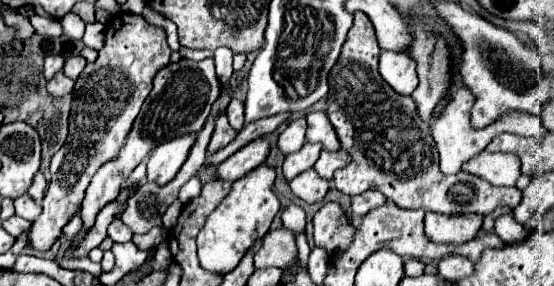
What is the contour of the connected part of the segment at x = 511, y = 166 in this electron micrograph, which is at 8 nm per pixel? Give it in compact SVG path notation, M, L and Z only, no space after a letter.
M482 151L474 159L470 159L470 163L466 163L466 167L462 169L486 179L492 185L512 187L516 185L516 179L520 177L520 167L522 163L518 161L518 155Z

